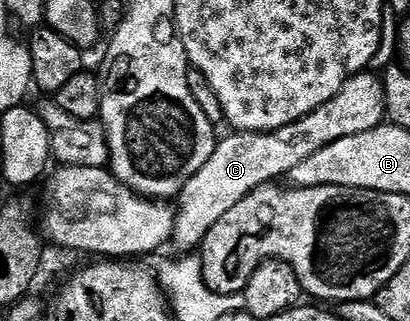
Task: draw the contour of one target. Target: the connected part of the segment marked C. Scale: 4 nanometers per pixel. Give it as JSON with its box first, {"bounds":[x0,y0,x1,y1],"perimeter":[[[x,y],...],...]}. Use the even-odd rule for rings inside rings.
{"bounds":[173,70,387,254],"perimeter":[[[370,70],[356,73],[344,82],[344,86],[332,99],[324,102],[324,106],[320,106],[312,114],[308,114],[280,130],[275,132],[234,132],[229,134],[230,136],[224,137],[223,140],[221,137],[214,145],[212,158],[208,158],[208,162],[204,162],[204,166],[200,166],[200,170],[196,170],[196,174],[192,174],[192,178],[188,178],[188,182],[176,197],[173,247],[178,247],[177,251],[182,254],[190,254],[201,249],[202,240],[208,234],[208,230],[212,230],[212,226],[216,226],[216,222],[220,222],[220,218],[224,218],[224,214],[228,214],[228,210],[232,210],[232,206],[236,206],[236,202],[240,202],[248,194],[252,194],[252,190],[271,182],[281,181],[281,176],[282,179],[289,177],[290,172],[296,166],[300,166],[300,162],[312,158],[312,154],[316,154],[316,150],[324,150],[324,146],[328,146],[332,142],[340,142],[340,138],[364,134],[364,130],[372,130],[383,124],[387,119],[386,95],[381,79],[377,75],[374,77],[372,73],[373,71]]]}

